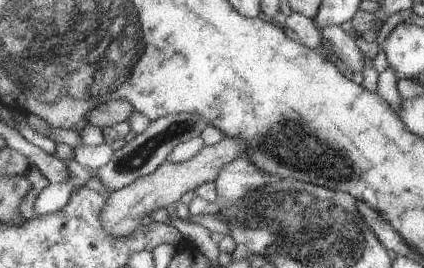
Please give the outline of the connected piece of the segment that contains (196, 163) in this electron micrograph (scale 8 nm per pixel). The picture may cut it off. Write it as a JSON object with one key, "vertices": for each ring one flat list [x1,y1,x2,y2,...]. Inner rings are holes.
{"vertices":[[224,137,217,144,203,148,189,161,179,163,167,161,156,172,109,194,108,206,105,208,103,216,104,227,115,237,131,235,141,225,144,216,149,216,161,208,166,209,173,202,179,203,187,192,215,181,226,163,245,155,247,155,246,145,242,141]]}

